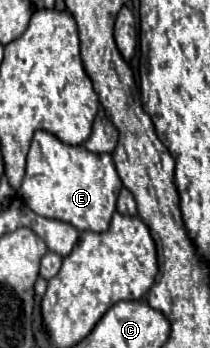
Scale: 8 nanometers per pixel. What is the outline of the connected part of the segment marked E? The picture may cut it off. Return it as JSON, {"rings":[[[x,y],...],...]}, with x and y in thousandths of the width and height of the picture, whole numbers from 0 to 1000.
{"rings":[[[167,376],[129,440],[119,509],[90,566],[195,624],[338,641],[376,664],[481,670],[519,658],[548,578],[586,526],[519,440],[433,440],[395,417],[319,417],[233,376]]]}

